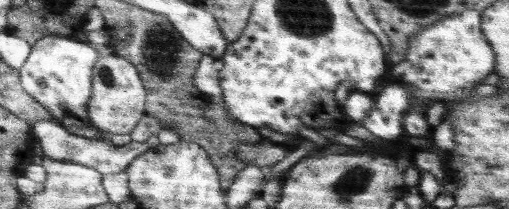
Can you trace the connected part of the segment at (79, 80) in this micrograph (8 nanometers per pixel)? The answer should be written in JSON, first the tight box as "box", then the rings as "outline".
{"box":[20,34,100,127],"outline":[[[48,34],[31,45],[31,51],[27,60],[20,68],[22,87],[30,96],[34,96],[36,102],[48,108],[52,120],[64,127],[85,127],[90,125],[87,119],[86,106],[92,94],[92,66],[100,53],[89,45],[69,37],[69,35],[58,36]]]}

